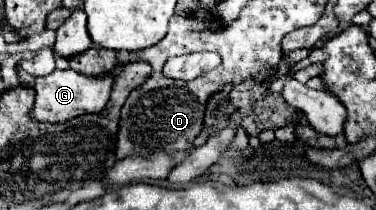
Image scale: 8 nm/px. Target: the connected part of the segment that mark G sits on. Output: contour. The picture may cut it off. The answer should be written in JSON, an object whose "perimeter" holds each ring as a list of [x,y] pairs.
{"perimeter":[[[54,69],[50,75],[36,77],[34,89],[36,89],[36,103],[32,109],[32,117],[38,121],[48,121],[48,123],[64,123],[72,117],[84,115],[84,113],[100,113],[108,99],[110,91],[114,85],[112,73],[104,73],[98,77],[90,77],[72,69]]]}

